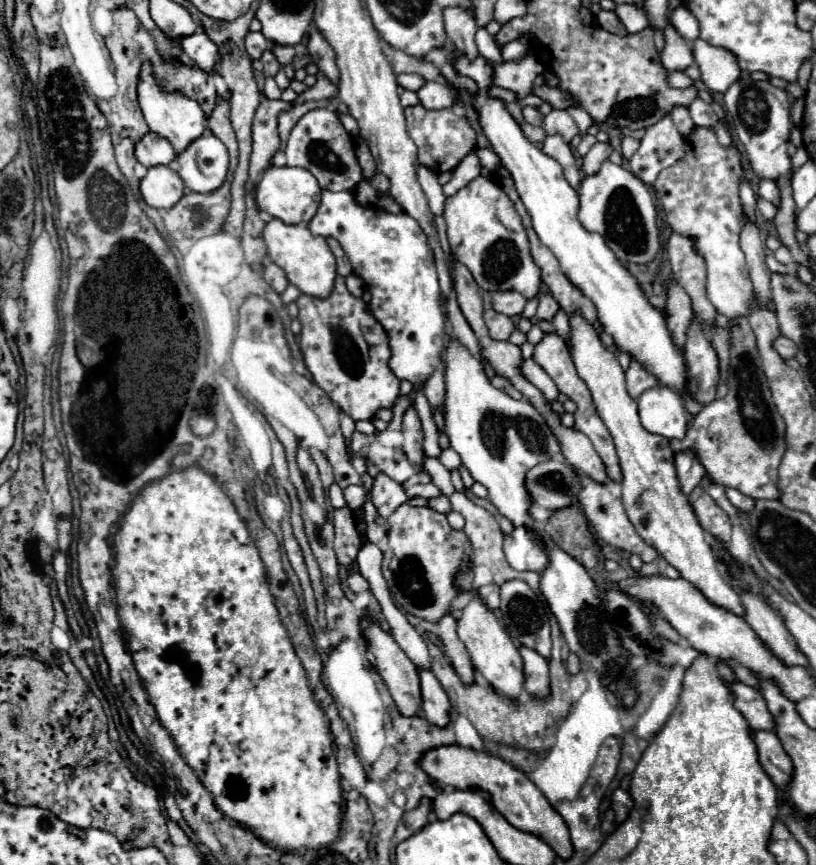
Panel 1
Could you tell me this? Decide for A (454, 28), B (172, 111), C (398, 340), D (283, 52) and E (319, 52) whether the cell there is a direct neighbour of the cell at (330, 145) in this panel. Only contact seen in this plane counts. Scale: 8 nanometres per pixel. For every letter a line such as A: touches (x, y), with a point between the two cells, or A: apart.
A: apart
B: apart
C: touches (338, 190)
D: apart
E: apart

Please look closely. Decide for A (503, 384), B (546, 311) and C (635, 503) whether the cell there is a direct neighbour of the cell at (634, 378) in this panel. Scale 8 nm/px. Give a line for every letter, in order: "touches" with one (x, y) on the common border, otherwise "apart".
A: apart
B: apart
C: touches (626, 387)

